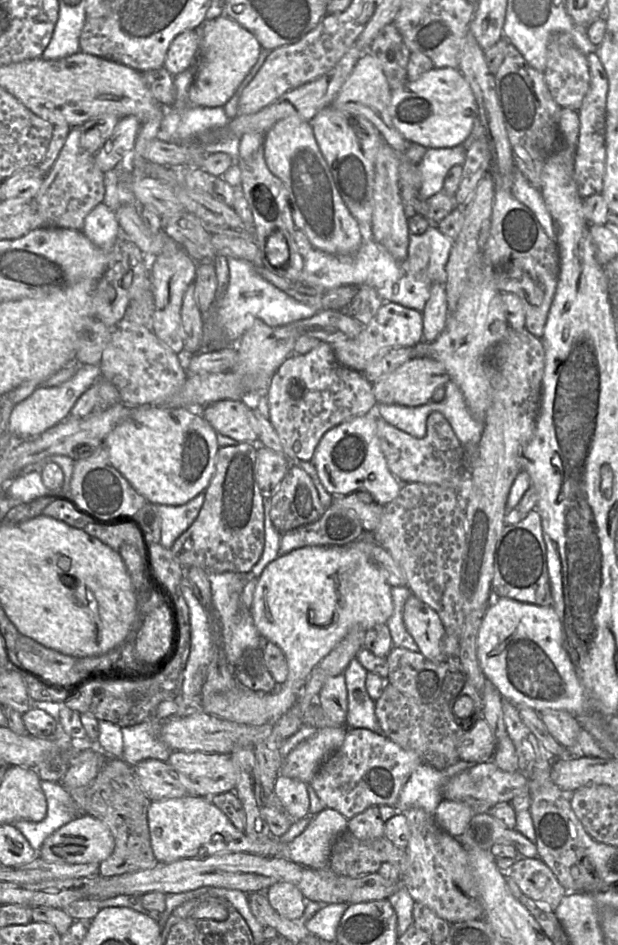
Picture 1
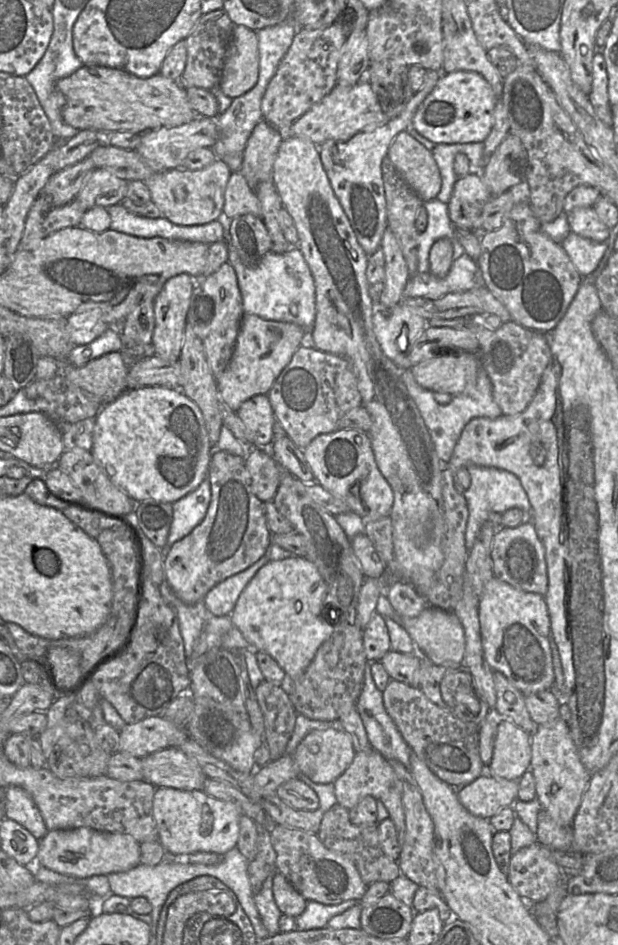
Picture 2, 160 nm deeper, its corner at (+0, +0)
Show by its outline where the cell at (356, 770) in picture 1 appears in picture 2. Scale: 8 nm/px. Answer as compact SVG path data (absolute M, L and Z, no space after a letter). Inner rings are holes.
M373 748L370 751L358 751L355 753L354 759L349 767L333 784L337 804L348 810L356 806L365 796L372 796L376 800L381 801L389 812L389 817L394 822L398 841L400 847L402 847L406 827L402 802L402 784L386 758Z

